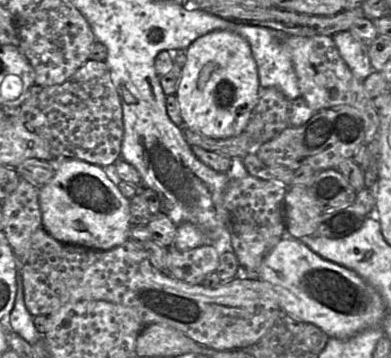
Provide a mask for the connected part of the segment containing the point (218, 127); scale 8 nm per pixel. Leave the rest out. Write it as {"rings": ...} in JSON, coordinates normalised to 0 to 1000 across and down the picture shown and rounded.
{"rings":[[[555,84],[504,106],[476,140],[478,165],[450,257],[468,352],[547,388],[611,377],[629,358],[665,274],[660,193],[637,120],[604,92]]]}

